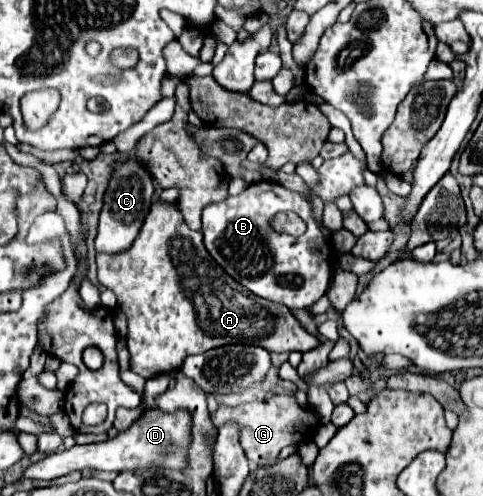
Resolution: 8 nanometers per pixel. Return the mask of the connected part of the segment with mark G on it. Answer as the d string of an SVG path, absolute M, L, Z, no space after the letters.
M273 395L267 401L245 403L237 407L219 405L219 409L211 415L211 419L217 427L221 427L227 421L235 421L239 425L239 443L247 459L255 461L257 465L269 465L275 461L275 455L279 455L283 447L311 439L319 423L317 415L309 407L297 405L293 395Z

